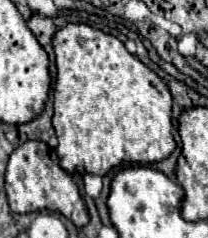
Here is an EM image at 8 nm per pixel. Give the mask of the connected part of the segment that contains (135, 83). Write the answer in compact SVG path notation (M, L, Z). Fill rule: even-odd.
M69 23L61 31L55 33L53 49L55 49L55 57L57 57L57 81L55 81L55 89L53 89L53 97L55 97L53 127L55 127L57 139L59 139L57 153L59 153L59 161L61 161L63 171L67 171L67 173L93 173L93 175L103 177L115 167L121 167L127 163L141 163L141 165L157 163L173 153L175 139L173 139L173 125L171 125L171 93L169 93L167 85L147 65L143 65L135 55L131 55L117 37L105 35L103 31L93 29L89 25L83 25L83 23Z

